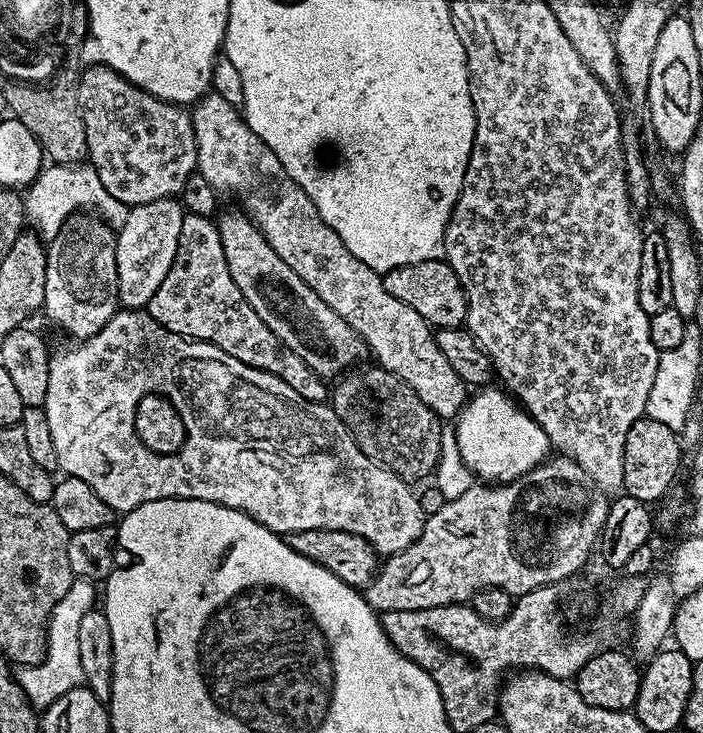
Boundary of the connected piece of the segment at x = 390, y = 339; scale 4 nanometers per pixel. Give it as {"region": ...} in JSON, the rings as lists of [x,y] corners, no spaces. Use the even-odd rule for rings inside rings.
{"region":[[[209,90],[201,100],[191,105],[190,115],[196,139],[196,171],[202,174],[202,178],[206,178],[206,182],[210,182],[218,194],[232,192],[233,198],[241,204],[237,205],[244,215],[252,217],[252,223],[259,226],[266,242],[274,246],[274,254],[278,254],[278,258],[282,258],[282,262],[286,262],[286,266],[290,266],[290,270],[294,270],[294,274],[298,274],[298,278],[302,278],[302,282],[306,282],[306,286],[310,286],[310,290],[314,290],[314,294],[318,294],[318,298],[322,298],[322,302],[326,302],[326,306],[330,306],[330,310],[342,318],[342,322],[346,322],[363,338],[365,349],[376,355],[375,363],[379,367],[402,378],[402,382],[406,382],[406,386],[410,386],[410,390],[414,390],[414,394],[418,394],[418,398],[422,398],[422,402],[426,402],[436,416],[459,416],[470,395],[470,388],[462,378],[458,378],[458,374],[454,374],[454,366],[450,366],[450,362],[446,362],[438,350],[433,329],[424,321],[422,314],[418,314],[418,310],[410,310],[406,302],[398,302],[398,298],[386,290],[381,273],[375,272],[366,266],[366,262],[354,258],[354,254],[346,250],[342,238],[338,238],[338,234],[334,234],[334,230],[322,222],[318,206],[310,202],[306,190],[302,190],[302,186],[298,186],[298,182],[286,174],[286,166],[278,162],[278,154],[274,154],[274,150],[270,150],[270,146],[266,146],[266,142],[262,142],[254,130],[250,130],[241,111],[230,106],[222,94]]]}

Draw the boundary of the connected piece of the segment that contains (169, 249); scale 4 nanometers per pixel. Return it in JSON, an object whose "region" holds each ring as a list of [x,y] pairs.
{"region":[[[175,197],[136,204],[129,209],[126,222],[119,225],[115,244],[117,303],[123,309],[147,307],[173,265],[185,215],[183,203]]]}

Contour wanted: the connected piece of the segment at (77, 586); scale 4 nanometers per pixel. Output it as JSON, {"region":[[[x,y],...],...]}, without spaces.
{"region":[[[73,579],[70,590],[66,590],[66,594],[58,602],[58,606],[54,606],[52,617],[48,620],[49,633],[60,636],[68,636],[68,640],[49,639],[48,652],[44,655],[44,660],[40,664],[24,666],[16,672],[16,681],[22,686],[22,690],[28,695],[28,700],[38,710],[49,708],[54,702],[58,702],[58,698],[62,698],[62,694],[66,694],[70,690],[81,687],[82,680],[75,671],[67,672],[64,668],[75,669],[78,664],[78,642],[74,639],[78,634],[78,622],[82,622],[91,608],[97,607],[98,604],[98,588],[93,581]]]}

